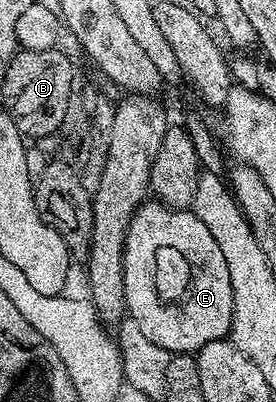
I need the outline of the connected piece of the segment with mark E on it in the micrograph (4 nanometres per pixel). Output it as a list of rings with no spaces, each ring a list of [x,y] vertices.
[[[155,199],[145,200],[130,219],[124,240],[124,307],[127,316],[138,323],[146,336],[173,355],[196,355],[200,349],[215,340],[225,340],[232,331],[234,295],[226,258],[206,223],[194,211],[172,209]]]

